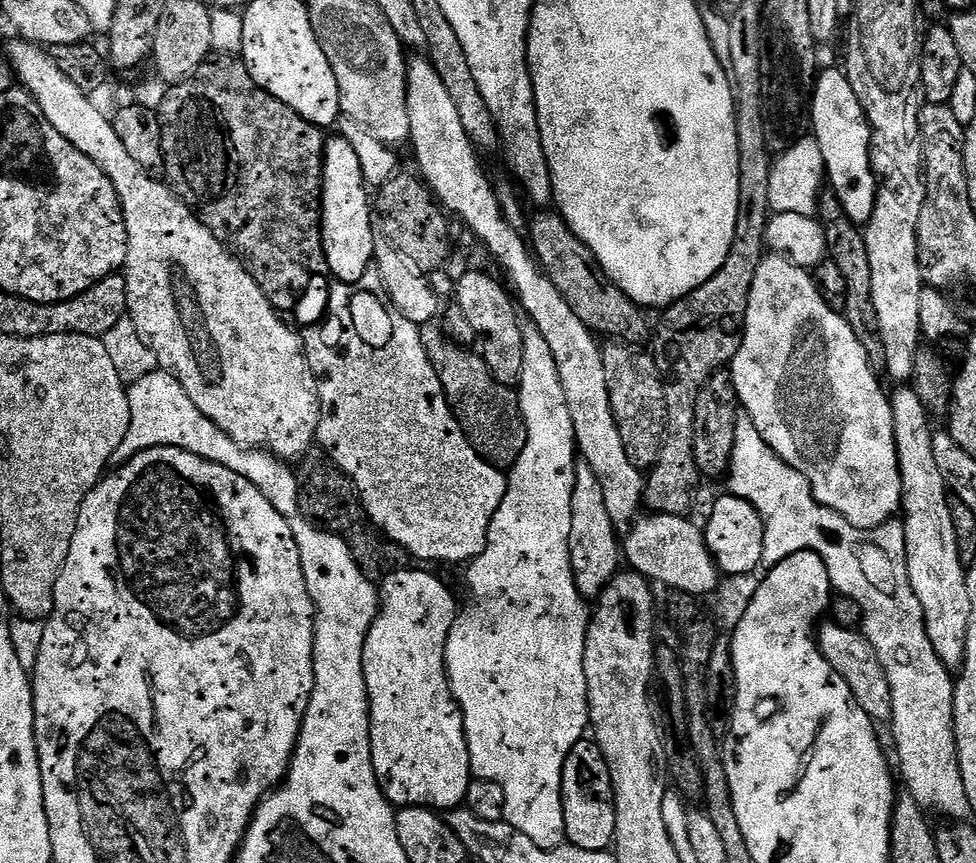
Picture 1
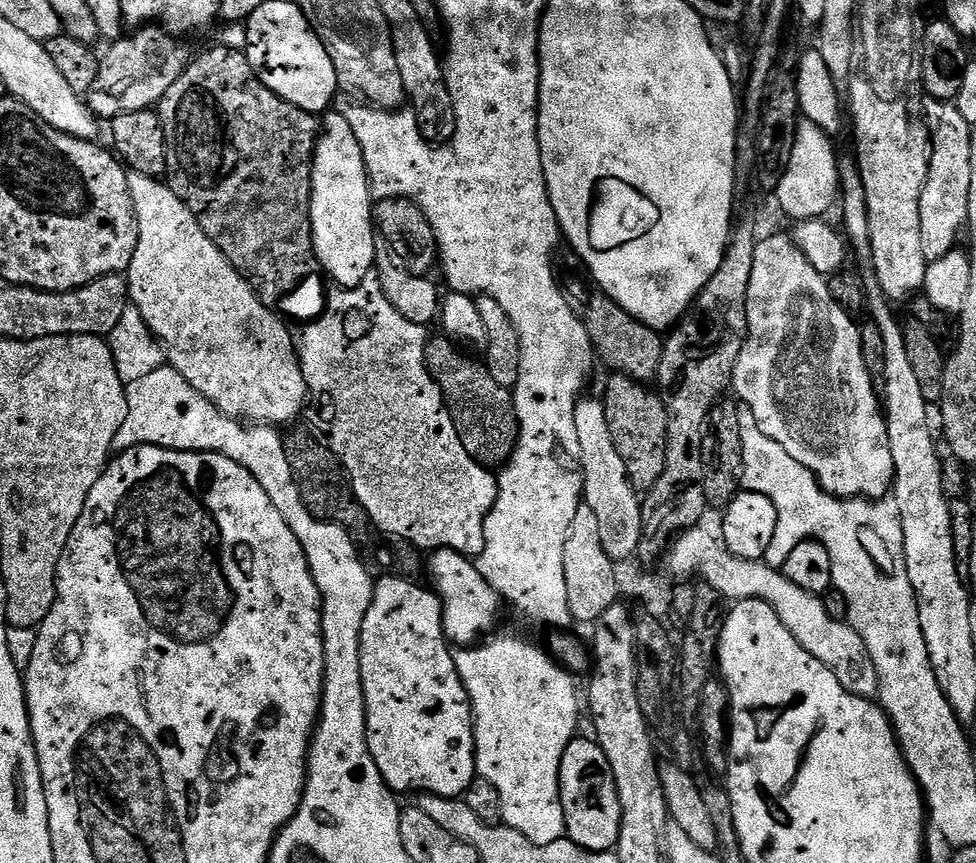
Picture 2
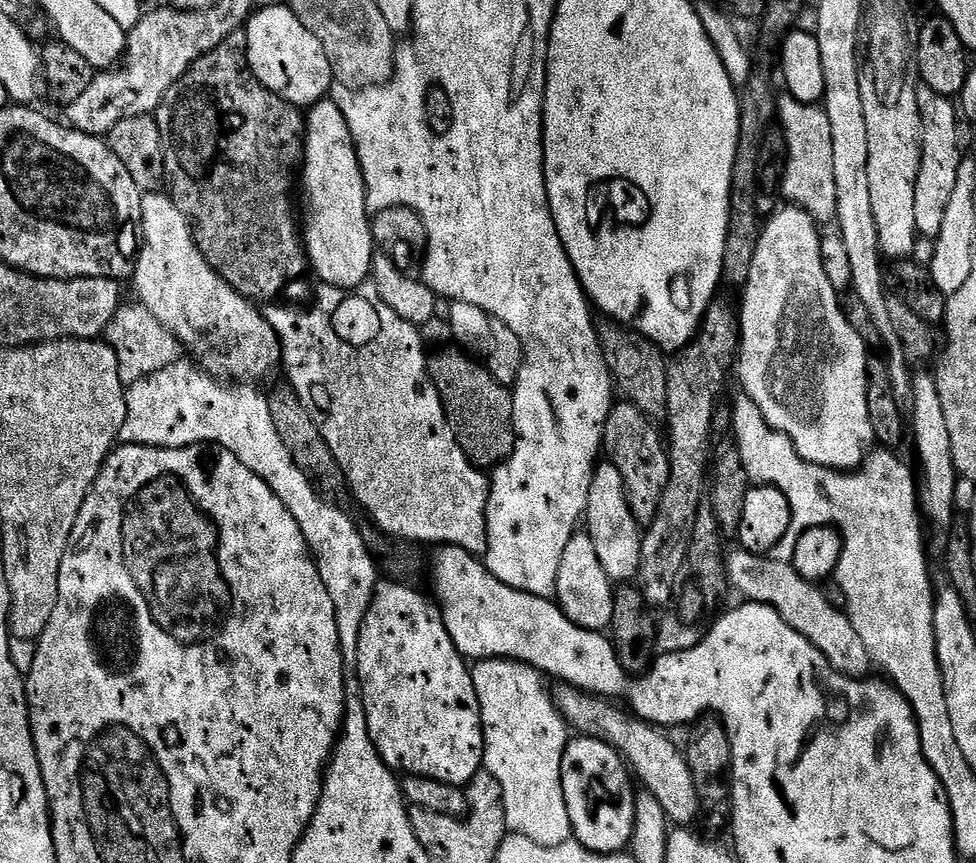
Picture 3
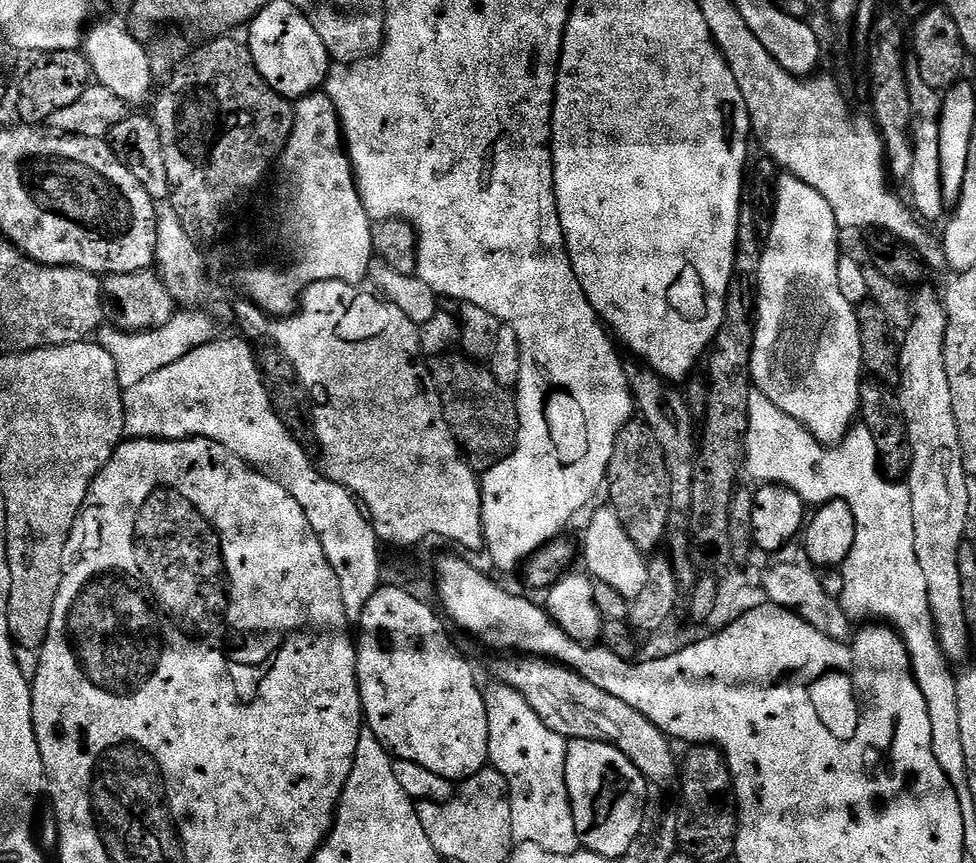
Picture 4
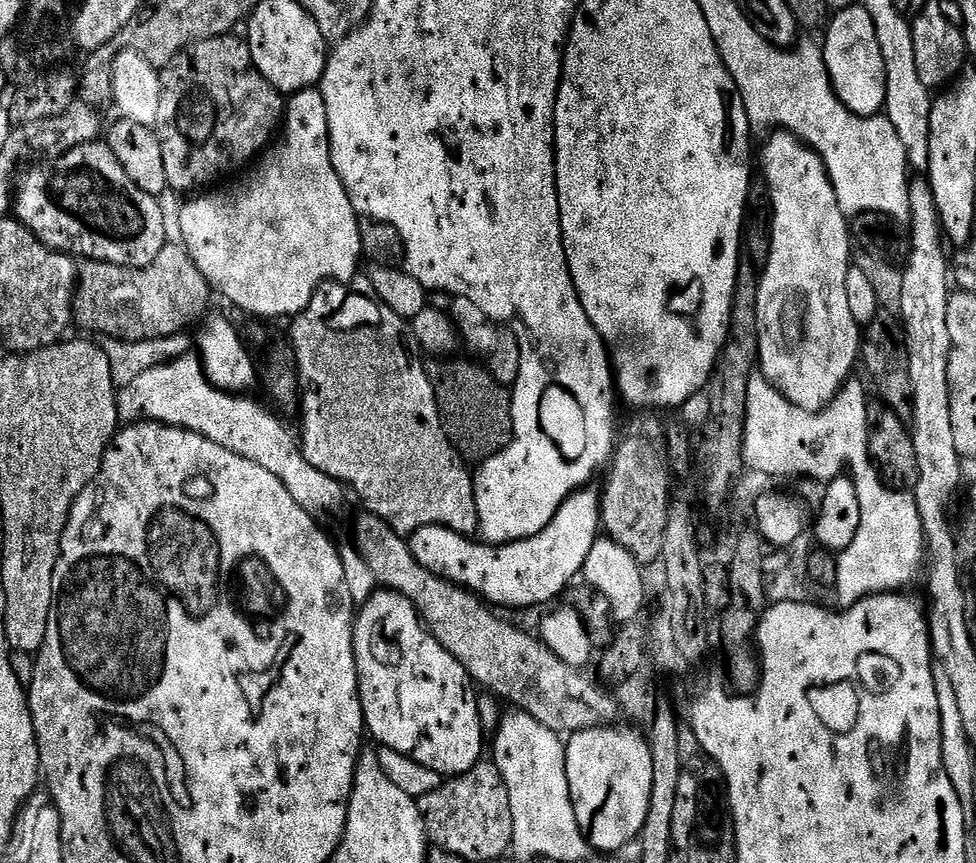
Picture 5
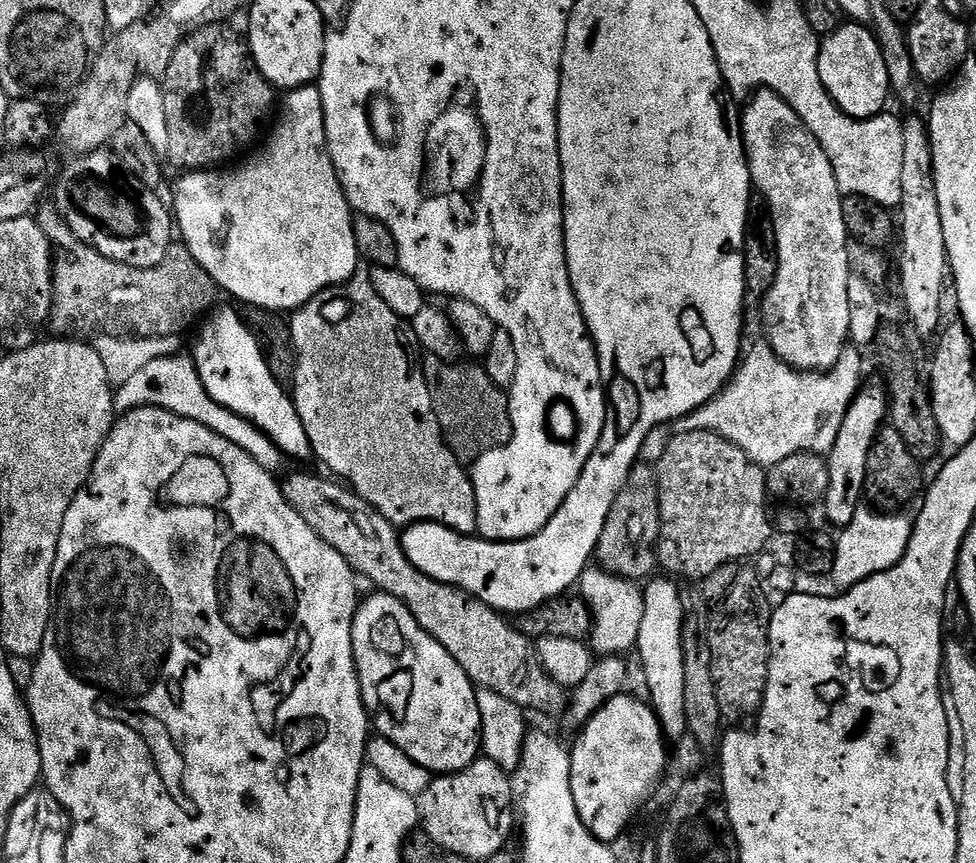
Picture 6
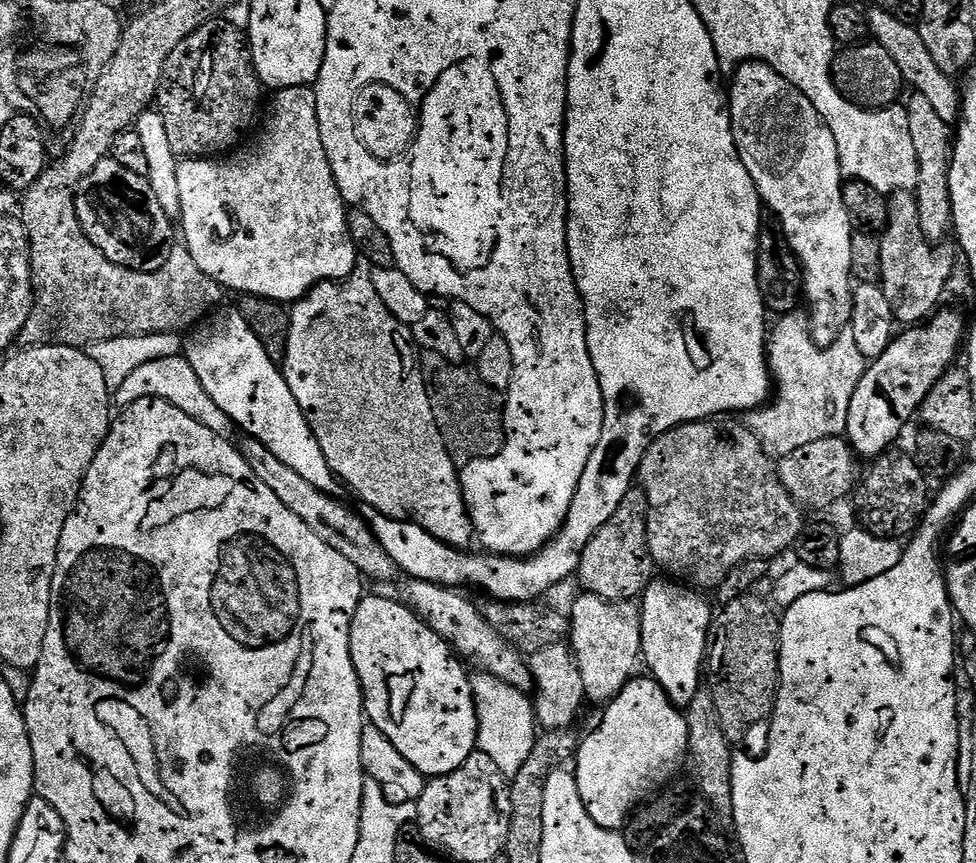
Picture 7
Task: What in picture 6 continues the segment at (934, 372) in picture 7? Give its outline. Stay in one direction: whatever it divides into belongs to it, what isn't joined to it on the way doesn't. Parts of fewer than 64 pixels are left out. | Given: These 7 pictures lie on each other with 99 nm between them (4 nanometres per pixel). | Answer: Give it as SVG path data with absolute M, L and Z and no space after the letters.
M865 383L852 400L850 410L846 410L846 418L842 422L842 430L838 430L838 438L832 451L827 453L828 473L830 482L822 501L822 508L828 511L828 520L836 530L843 530L854 522L854 518L862 511L860 499L865 499L868 463L872 457L872 447L886 420L889 411L889 395L883 383Z

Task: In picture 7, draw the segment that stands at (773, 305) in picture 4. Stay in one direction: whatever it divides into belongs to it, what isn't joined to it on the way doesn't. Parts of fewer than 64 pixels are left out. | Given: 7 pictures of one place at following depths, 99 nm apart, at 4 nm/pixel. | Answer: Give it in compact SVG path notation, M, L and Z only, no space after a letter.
M747 60L738 65L736 71L731 73L727 94L738 158L742 166L746 166L746 174L754 178L754 186L760 191L760 199L767 211L769 208L777 216L775 219L788 240L788 247L800 262L802 296L810 313L812 337L819 348L828 348L851 325L854 291L850 266L850 242L854 229L842 202L846 177L840 171L838 142L834 142L830 126L824 124L810 98L806 98L806 94L802 94L789 80L782 78L778 70L760 60Z

